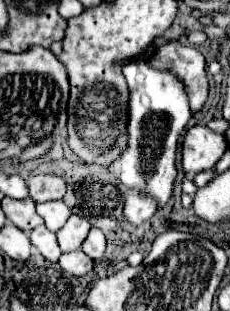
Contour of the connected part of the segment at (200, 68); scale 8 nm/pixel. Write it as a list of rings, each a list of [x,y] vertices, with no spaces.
[[[167,41],[155,49],[155,53],[149,57],[149,63],[155,69],[171,71],[183,83],[191,115],[203,109],[209,97],[209,81],[205,71],[205,57],[199,49],[181,41]]]

